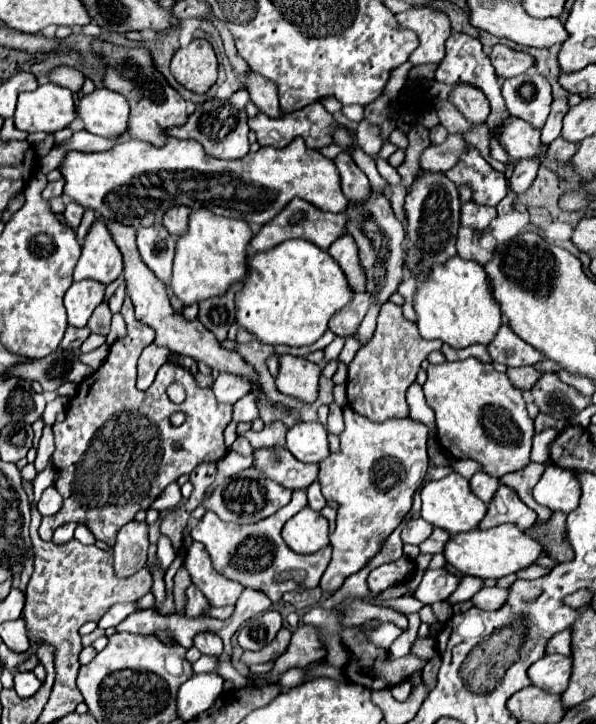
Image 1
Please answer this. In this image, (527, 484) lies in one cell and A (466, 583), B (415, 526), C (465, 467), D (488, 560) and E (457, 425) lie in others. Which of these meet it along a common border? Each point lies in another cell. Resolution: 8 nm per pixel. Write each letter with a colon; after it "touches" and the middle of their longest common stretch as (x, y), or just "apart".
A: apart
B: apart
C: apart
D: apart
E: touches (514, 471)

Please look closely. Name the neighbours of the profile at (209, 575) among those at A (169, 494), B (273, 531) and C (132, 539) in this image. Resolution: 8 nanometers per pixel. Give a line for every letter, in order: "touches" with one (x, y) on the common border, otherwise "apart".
A: apart
B: touches (214, 566)
C: apart

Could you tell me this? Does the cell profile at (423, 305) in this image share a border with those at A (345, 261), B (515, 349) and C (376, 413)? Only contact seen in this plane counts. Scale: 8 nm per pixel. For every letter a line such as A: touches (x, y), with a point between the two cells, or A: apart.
A: apart
B: touches (494, 334)
C: touches (426, 338)

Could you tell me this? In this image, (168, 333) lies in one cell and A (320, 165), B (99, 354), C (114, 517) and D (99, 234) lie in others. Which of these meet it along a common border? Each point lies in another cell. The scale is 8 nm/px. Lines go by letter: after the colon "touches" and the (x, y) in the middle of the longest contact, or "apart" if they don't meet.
A: touches (120, 222)
B: apart
C: touches (139, 319)
D: touches (115, 244)

